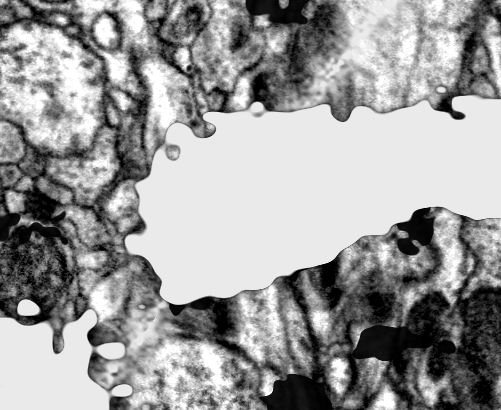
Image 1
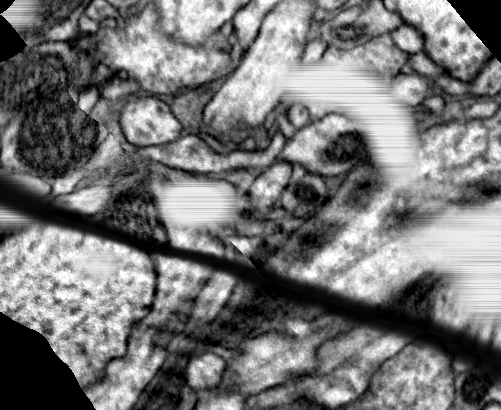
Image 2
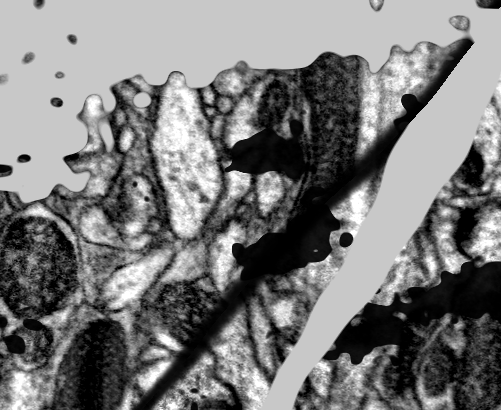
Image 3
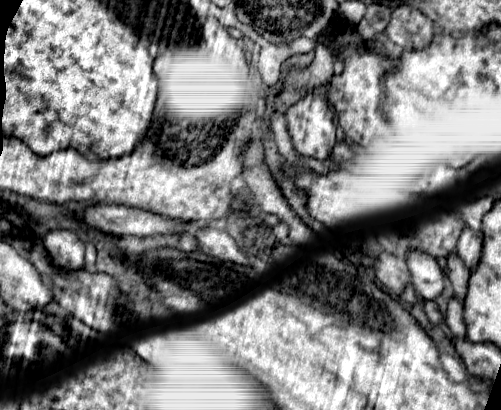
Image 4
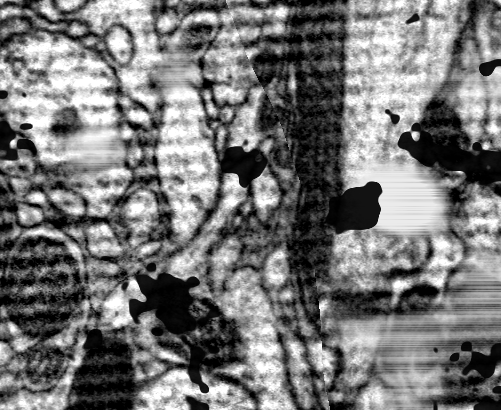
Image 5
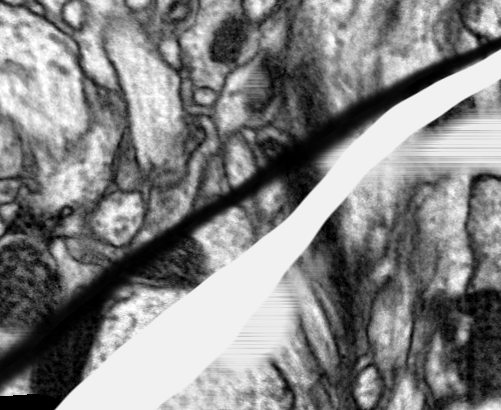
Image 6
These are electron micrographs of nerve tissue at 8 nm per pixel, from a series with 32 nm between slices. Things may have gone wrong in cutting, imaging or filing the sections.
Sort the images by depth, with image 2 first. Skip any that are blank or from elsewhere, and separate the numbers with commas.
2, 6, 4, 1, 5, 3

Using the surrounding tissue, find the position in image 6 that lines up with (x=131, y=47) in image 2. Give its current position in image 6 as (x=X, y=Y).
(x=54, y=189)

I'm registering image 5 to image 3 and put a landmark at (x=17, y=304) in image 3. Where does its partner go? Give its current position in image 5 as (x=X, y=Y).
(x=27, y=324)

